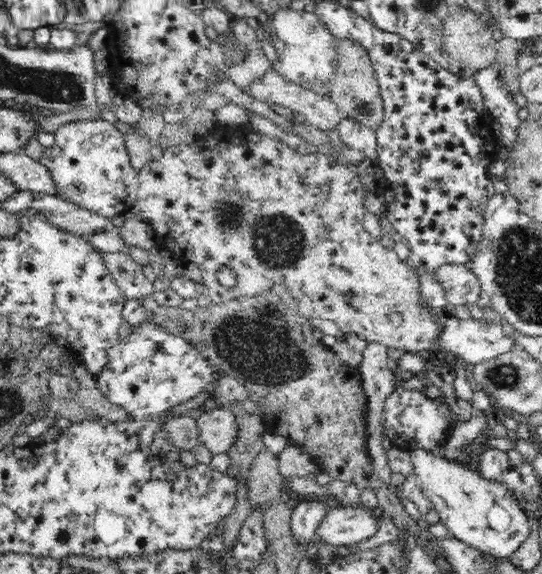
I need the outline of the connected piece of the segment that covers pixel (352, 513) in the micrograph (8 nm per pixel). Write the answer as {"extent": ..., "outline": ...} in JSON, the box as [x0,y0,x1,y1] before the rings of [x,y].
{"extent":[314,507,380,550],"outline":[[[332,507],[324,513],[314,531],[315,543],[332,546],[335,550],[341,545],[360,543],[376,533],[380,518],[377,509]]]}

